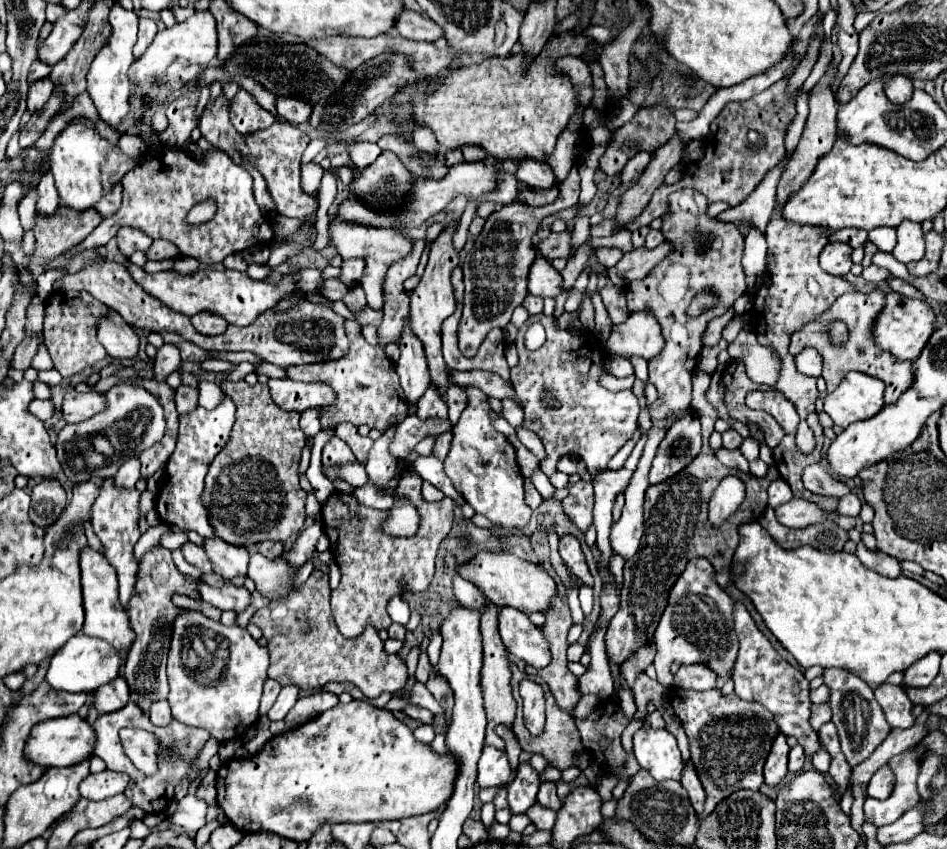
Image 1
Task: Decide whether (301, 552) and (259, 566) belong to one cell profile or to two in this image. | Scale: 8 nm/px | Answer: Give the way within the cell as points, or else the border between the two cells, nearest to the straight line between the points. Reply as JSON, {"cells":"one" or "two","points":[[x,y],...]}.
{"cells":"two","points":[[283,556],[294,567],[302,566],[303,564],[305,564],[305,562],[308,562],[314,556]]}

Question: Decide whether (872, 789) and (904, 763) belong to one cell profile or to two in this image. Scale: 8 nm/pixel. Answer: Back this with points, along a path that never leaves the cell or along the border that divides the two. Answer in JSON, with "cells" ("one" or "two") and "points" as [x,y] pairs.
{"cells":"two","points":[[868,795],[876,799],[885,799],[888,798],[888,795],[891,795],[892,787],[895,785],[895,777],[887,765]]}

